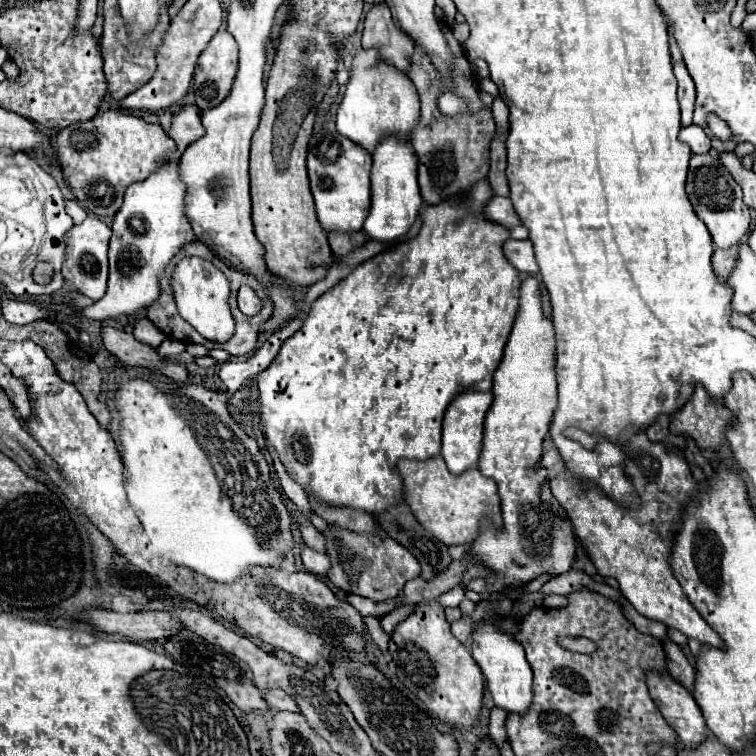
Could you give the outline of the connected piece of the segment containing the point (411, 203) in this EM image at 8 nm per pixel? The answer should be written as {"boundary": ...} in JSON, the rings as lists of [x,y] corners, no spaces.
{"boundary":[[[382,138],[378,148],[372,152],[372,206],[364,222],[364,232],[378,242],[394,242],[404,236],[422,208],[422,196],[418,190],[418,156],[406,138]]]}

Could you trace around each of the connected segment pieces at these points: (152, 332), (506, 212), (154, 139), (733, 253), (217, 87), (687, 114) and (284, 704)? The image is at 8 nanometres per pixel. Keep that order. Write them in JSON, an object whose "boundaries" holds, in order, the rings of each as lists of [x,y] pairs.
{"boundaries":[[[[140,316],[134,320],[134,332],[132,332],[140,342],[148,342],[150,346],[160,346],[166,340],[166,334],[158,330],[146,316]]],[[[496,196],[486,204],[486,216],[492,222],[502,224],[506,228],[514,228],[514,226],[520,224],[520,218],[518,218],[510,198],[502,198],[502,196]]],[[[108,110],[108,112],[100,112],[96,118],[86,120],[86,122],[78,122],[78,124],[70,124],[68,128],[60,130],[54,136],[54,146],[58,146],[60,152],[60,166],[62,166],[62,174],[64,180],[68,182],[70,190],[74,192],[76,200],[92,214],[102,216],[102,218],[110,218],[114,216],[120,206],[122,206],[122,198],[124,198],[124,190],[132,184],[132,182],[142,182],[146,180],[156,168],[158,168],[158,158],[170,150],[174,150],[174,140],[168,138],[168,134],[162,130],[160,124],[148,124],[146,120],[142,120],[140,116],[132,116],[130,112],[122,112],[122,110]]],[[[730,246],[726,250],[720,250],[720,248],[714,250],[712,268],[714,268],[714,274],[718,276],[718,280],[726,280],[730,276],[730,270],[734,268],[736,256],[738,256],[738,248],[736,246]]],[[[218,30],[208,48],[200,54],[194,70],[194,92],[200,110],[226,100],[238,70],[238,46],[230,32]]],[[[674,62],[674,74],[678,80],[678,102],[682,110],[682,126],[692,124],[692,110],[694,110],[694,82],[684,66],[684,62]]],[[[268,690],[264,694],[266,702],[270,704],[272,712],[278,712],[278,710],[288,710],[288,712],[300,712],[298,704],[294,702],[294,698],[282,690]]]]}

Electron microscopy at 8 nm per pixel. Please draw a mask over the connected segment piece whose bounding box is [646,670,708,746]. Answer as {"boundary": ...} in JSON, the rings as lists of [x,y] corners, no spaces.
{"boundary":[[[650,670],[646,674],[646,684],[650,690],[650,696],[654,698],[654,704],[660,708],[666,722],[676,730],[680,736],[682,746],[696,746],[706,738],[706,724],[704,716],[700,714],[700,708],[692,694],[678,684],[672,676],[660,674],[656,670]]]}

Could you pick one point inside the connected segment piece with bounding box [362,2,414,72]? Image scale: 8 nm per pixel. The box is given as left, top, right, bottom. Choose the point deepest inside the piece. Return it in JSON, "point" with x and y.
{"point":[380,32]}

